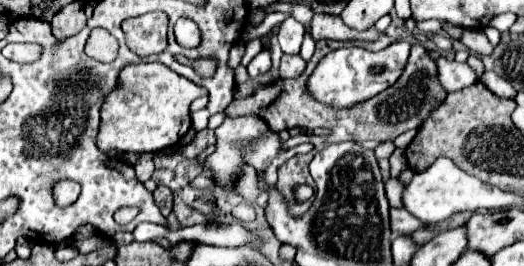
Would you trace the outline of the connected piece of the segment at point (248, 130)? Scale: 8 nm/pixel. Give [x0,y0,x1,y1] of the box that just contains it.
[202,116,268,190]

